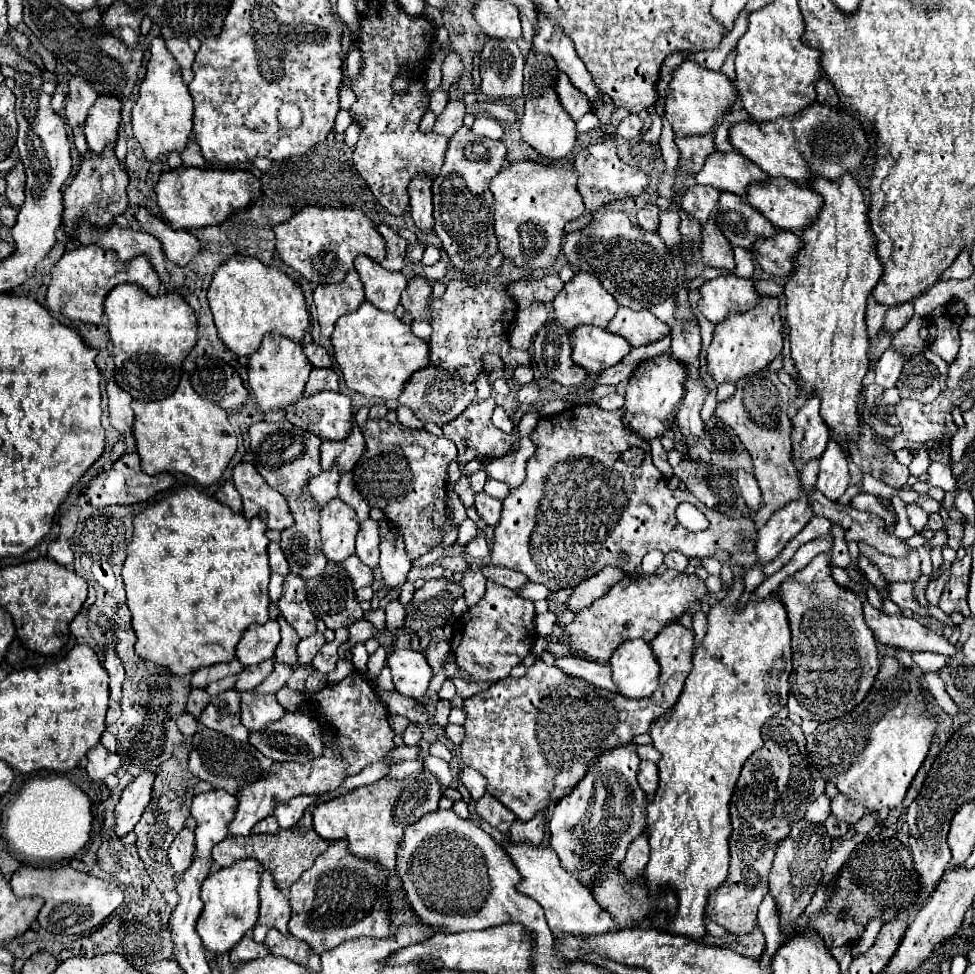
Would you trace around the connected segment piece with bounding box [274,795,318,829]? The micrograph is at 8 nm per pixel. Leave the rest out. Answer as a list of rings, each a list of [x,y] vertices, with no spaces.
[[[298,795],[290,799],[288,803],[278,803],[274,809],[274,815],[278,819],[280,829],[290,829],[300,821],[304,811],[318,801],[318,795]]]

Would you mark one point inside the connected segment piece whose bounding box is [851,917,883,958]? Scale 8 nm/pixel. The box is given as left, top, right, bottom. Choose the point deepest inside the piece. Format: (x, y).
(867, 939)

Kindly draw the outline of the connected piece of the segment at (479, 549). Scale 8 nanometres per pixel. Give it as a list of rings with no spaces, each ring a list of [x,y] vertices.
[[[476,537],[476,539],[472,539],[472,541],[466,545],[466,551],[468,551],[470,559],[476,561],[476,563],[484,563],[484,561],[490,557],[486,537]]]

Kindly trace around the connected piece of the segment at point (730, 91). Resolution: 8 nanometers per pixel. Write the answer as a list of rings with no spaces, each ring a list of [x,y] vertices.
[[[684,61],[674,71],[670,87],[668,87],[666,119],[670,121],[670,125],[678,137],[706,135],[720,123],[720,119],[728,111],[732,111],[732,105],[736,103],[736,99],[738,99],[738,91],[734,89],[732,81],[726,75],[704,69],[692,61]]]

